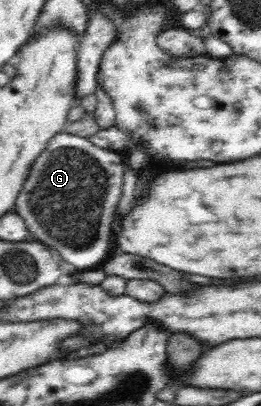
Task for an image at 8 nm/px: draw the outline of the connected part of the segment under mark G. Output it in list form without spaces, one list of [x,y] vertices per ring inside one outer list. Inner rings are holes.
[[[58,133],[34,161],[16,209],[38,241],[56,247],[68,263],[80,269],[94,267],[112,247],[112,223],[125,171],[121,152],[100,149],[88,138]]]

